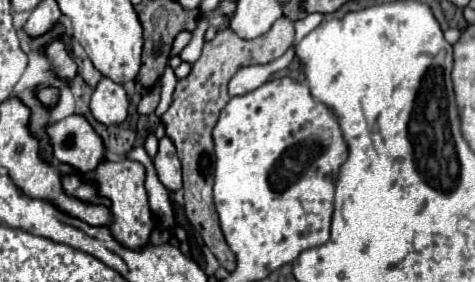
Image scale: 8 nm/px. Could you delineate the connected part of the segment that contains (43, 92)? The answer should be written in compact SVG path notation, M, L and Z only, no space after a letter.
M39 84L35 88L35 96L37 100L47 108L47 110L53 110L57 104L59 104L59 96L61 96L61 90L57 86L51 86L51 84Z

